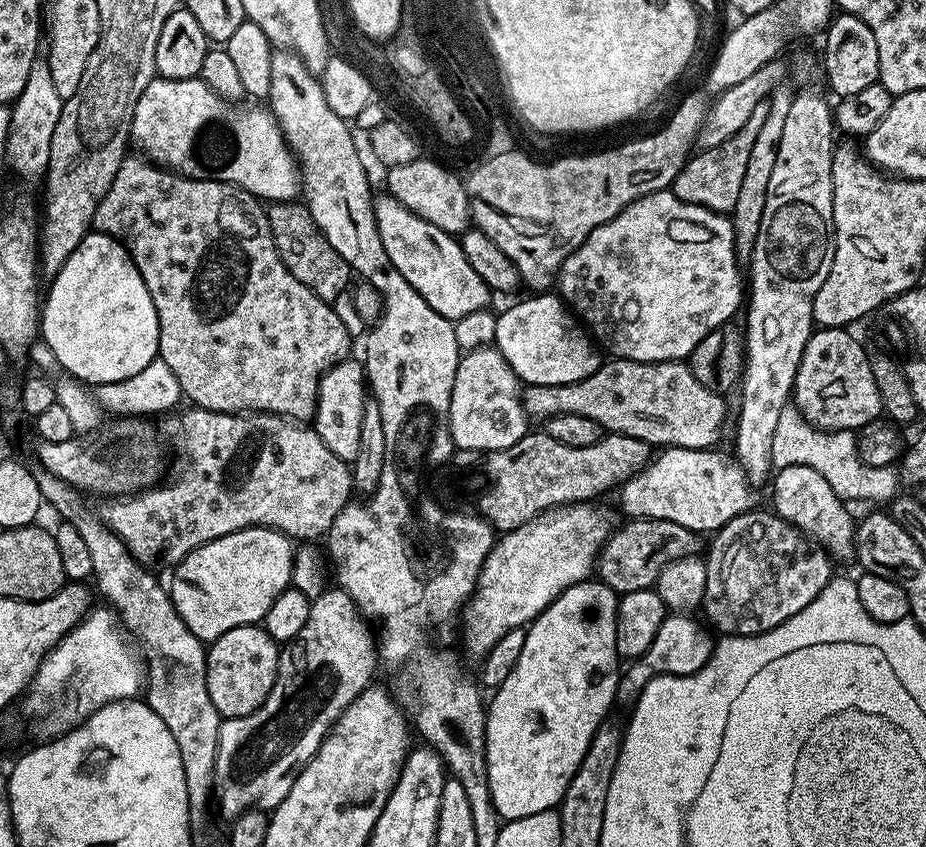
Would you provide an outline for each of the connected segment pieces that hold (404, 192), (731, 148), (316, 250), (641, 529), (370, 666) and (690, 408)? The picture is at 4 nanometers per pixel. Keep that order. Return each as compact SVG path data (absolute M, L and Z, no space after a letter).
M417 158L402 166L387 169L386 175L389 195L398 198L412 213L455 236L468 230L472 219L467 185L452 171L432 160Z
M761 106L750 114L750 122L734 134L726 142L713 148L697 151L684 165L684 169L673 178L670 190L678 199L687 204L702 206L711 212L731 214L734 202L738 202L738 190L742 187L742 177L746 170L750 150L754 147L754 138L758 138L758 130L762 130L762 122L766 122L767 107Z
M276 202L267 209L270 230L274 238L274 246L290 274L302 282L302 286L310 289L315 296L333 302L349 291L348 279L353 279L352 267L344 261L342 254L326 242L326 234L318 230L318 222L310 214L310 210L300 202Z
M632 518L624 523L628 524L621 528L619 525L609 536L595 566L599 583L610 586L618 594L653 587L670 562L683 556L695 556L701 551L701 533L686 530L686 526L678 526L678 522Z
M329 587L312 601L306 626L302 626L302 630L298 630L298 634L280 648L274 686L266 702L245 716L221 719L218 754L214 762L214 792L218 797L218 812L220 804L220 812L226 821L232 822L249 810L271 810L279 806L286 794L290 794L296 773L314 758L318 746L327 738L337 718L347 710L350 702L354 702L354 698L358 698L358 694L373 683L376 664L378 668L378 640L373 629L371 632L368 627L369 621L343 588Z
M612 358L601 363L597 372L591 372L586 378L575 380L569 384L528 384L523 389L522 399L524 413L533 421L543 422L558 414L581 415L582 418L594 418L605 433L617 432L630 438L638 438L642 442L664 448L707 448L711 449L720 440L720 431L724 428L724 419L728 416L728 408L724 405L725 397L714 390L706 390L698 378L688 368L687 363L679 360L663 360L662 362L634 362Z

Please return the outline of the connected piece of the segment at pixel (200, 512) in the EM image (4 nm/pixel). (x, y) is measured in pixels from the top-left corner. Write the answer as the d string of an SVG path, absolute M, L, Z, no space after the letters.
M188 406L176 424L176 456L184 460L176 476L131 496L113 499L102 519L145 566L175 566L186 554L211 540L243 528L272 528L296 542L316 542L327 537L332 517L353 499L354 485L349 461L338 458L322 442L315 427L273 412L211 412Z

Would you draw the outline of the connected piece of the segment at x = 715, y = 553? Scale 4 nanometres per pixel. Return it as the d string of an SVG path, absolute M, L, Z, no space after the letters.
M759 510L743 512L738 518L726 522L726 526L715 533L713 540L716 541L706 555L708 573L702 612L708 615L707 623L724 636L757 636L774 630L774 626L786 622L786 618L798 614L798 610L806 610L806 606L822 594L834 575L833 557L820 545L813 544L794 525L787 524L775 514L767 516Z

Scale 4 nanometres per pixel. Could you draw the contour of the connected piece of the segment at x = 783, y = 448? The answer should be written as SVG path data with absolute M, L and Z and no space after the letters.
M794 404L784 407L781 417L778 418L771 446L771 460L773 467L778 470L786 466L804 465L818 471L830 488L845 502L870 500L887 503L900 490L895 483L897 477L893 471L870 468L861 462L857 452L856 434L853 431L826 432L816 429L804 419Z

